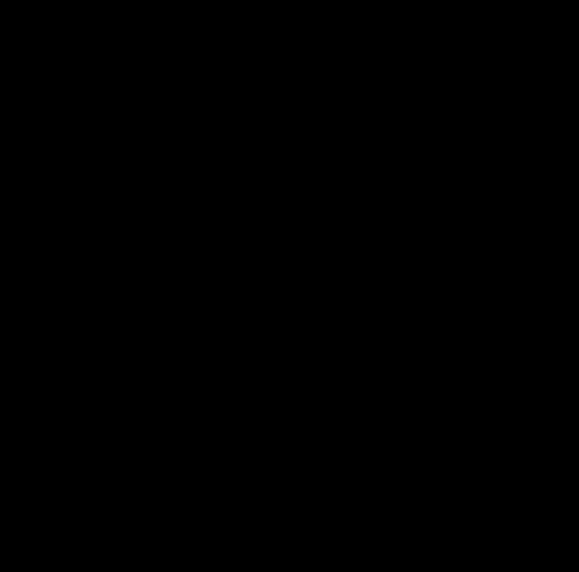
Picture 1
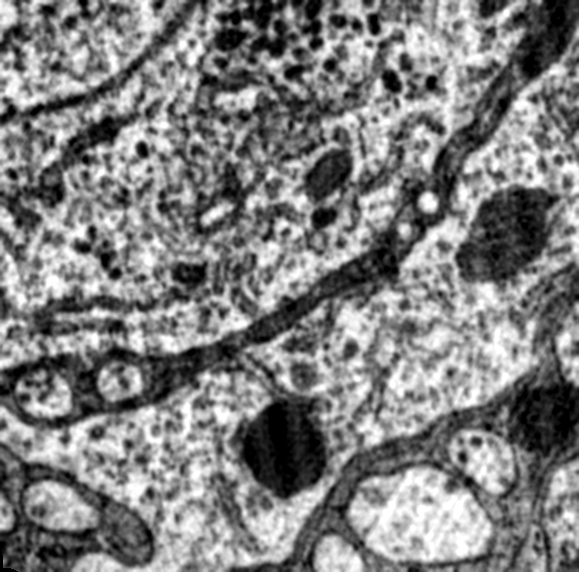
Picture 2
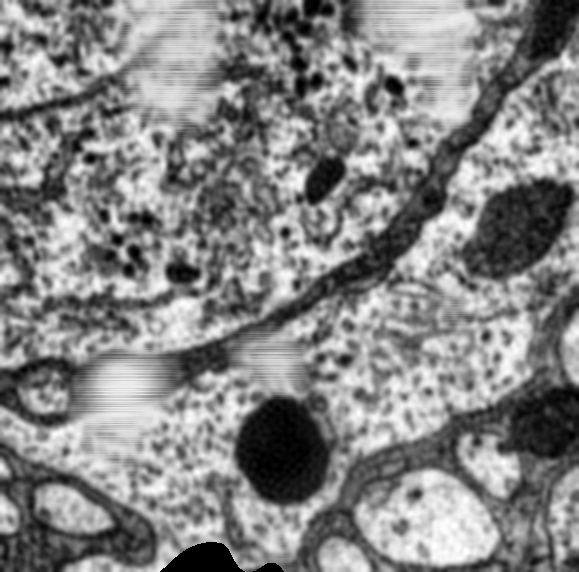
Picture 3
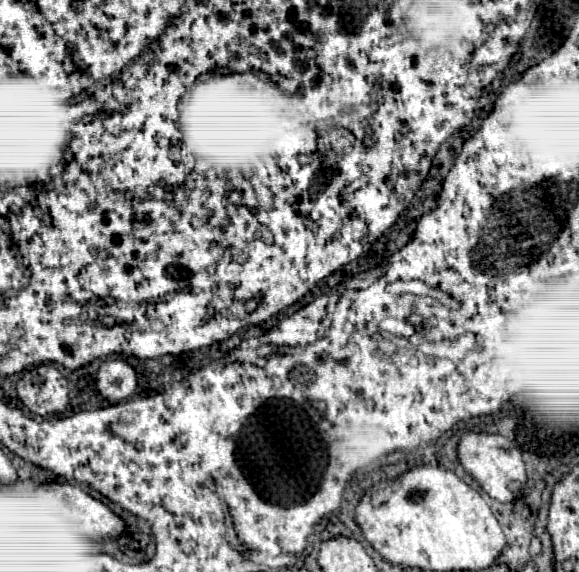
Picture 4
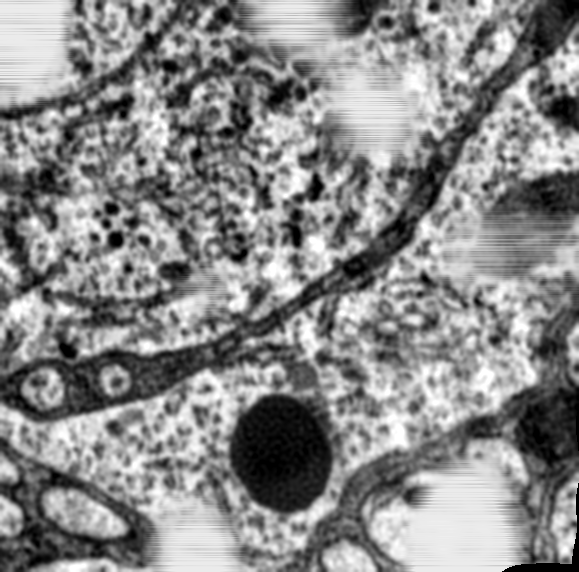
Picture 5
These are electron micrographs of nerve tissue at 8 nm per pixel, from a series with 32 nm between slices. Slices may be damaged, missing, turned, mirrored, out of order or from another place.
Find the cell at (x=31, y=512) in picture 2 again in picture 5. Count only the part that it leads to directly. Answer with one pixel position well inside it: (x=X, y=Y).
(x=77, y=514)

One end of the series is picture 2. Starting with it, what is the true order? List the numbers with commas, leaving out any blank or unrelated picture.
2, 3, 4, 5

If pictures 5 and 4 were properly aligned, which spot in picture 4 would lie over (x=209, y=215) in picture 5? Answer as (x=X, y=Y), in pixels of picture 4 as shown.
(x=209, y=215)

